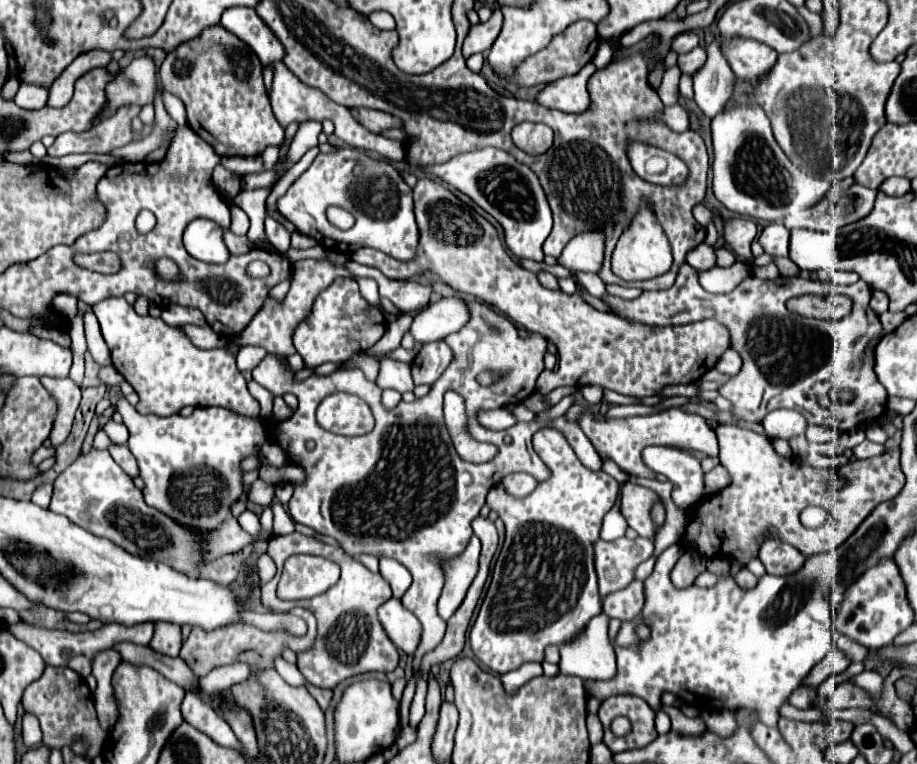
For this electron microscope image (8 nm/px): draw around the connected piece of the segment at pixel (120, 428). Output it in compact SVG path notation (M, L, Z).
M108 422L106 426L104 426L104 430L108 432L108 436L112 438L112 442L114 444L126 444L129 438L129 432L124 424L116 424L116 422Z

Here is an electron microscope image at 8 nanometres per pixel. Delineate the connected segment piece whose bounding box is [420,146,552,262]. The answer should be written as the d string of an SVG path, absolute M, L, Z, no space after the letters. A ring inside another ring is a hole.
M488 146L482 150L458 154L442 164L420 166L420 170L470 196L472 202L496 218L504 228L504 242L514 256L536 262L544 260L542 242L552 230L552 212L538 176L526 164L520 164L512 154L500 148Z

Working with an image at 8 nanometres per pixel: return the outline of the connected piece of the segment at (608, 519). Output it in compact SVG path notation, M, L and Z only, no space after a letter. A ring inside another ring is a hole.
M614 504L614 508L610 508L610 512L604 516L604 526L600 530L600 538L602 540L622 538L626 528L628 528L628 524L626 524L624 516L620 514L620 508L618 508L618 504Z

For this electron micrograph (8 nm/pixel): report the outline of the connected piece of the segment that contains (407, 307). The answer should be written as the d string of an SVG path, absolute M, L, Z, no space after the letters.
M350 260L350 272L354 272L354 276L366 276L376 280L380 296L388 298L402 312L420 310L430 302L432 288L428 284L420 284L412 280L388 280L380 270L372 266L362 266L354 260Z

